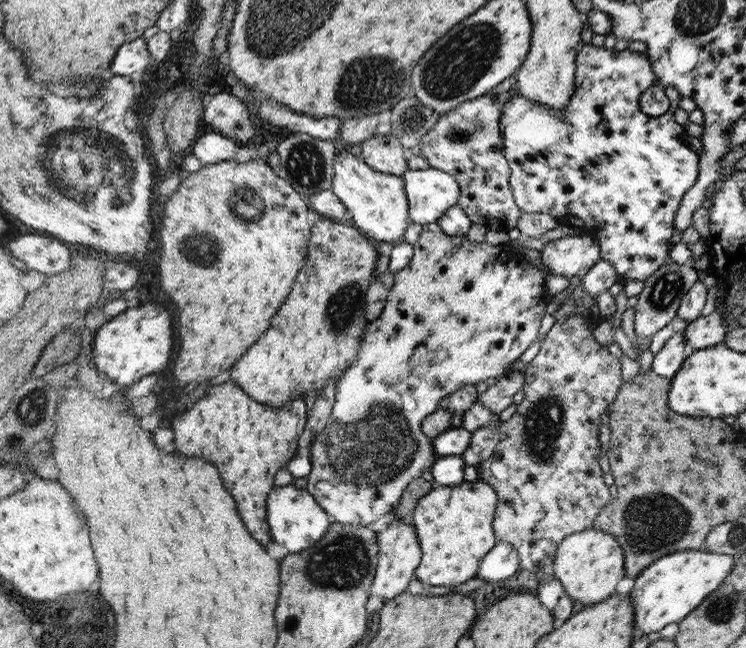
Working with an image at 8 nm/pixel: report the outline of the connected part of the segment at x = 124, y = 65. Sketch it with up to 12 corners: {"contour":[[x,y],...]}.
{"contour":[[149,40],[122,46],[110,75],[129,77],[153,62]]}

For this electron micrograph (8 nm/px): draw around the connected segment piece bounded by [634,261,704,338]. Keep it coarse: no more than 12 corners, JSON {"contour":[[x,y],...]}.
{"contour":[[671,263],[644,281],[634,332],[654,336],[703,273]]}

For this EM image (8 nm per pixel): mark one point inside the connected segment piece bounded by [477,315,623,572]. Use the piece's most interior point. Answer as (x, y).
(546, 469)

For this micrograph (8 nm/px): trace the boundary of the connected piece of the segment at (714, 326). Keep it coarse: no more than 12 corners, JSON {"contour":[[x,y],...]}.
{"contour":[[717,310],[683,330],[691,352],[724,342],[727,318]]}

